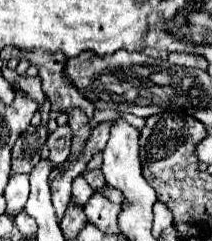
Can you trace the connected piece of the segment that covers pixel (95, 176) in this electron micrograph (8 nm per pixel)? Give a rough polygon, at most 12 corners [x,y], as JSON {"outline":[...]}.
{"outline":[[100,169],[86,171],[82,177],[90,187],[100,191],[106,179]]}

